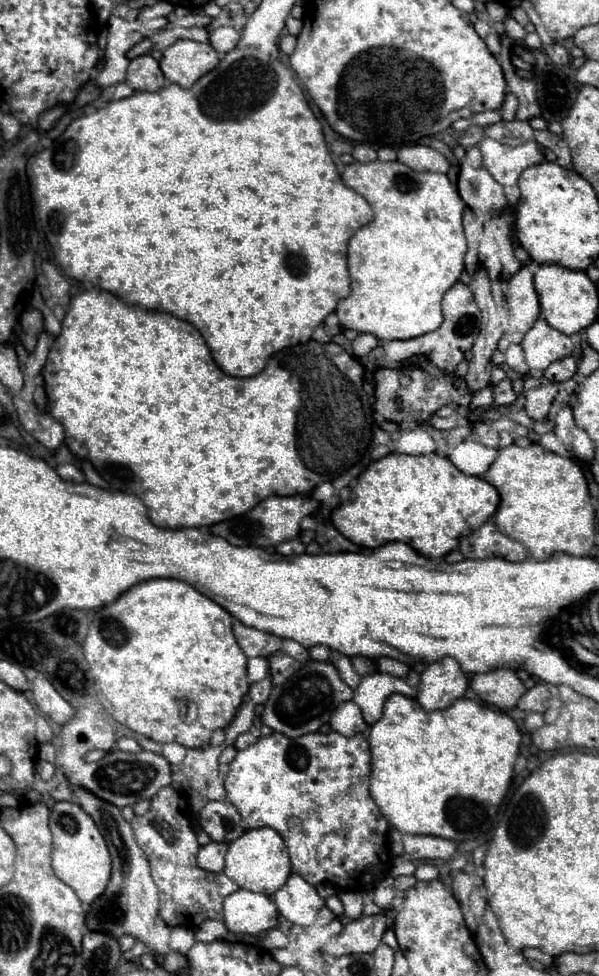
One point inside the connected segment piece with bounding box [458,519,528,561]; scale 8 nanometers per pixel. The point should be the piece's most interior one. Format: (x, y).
(486, 541)

